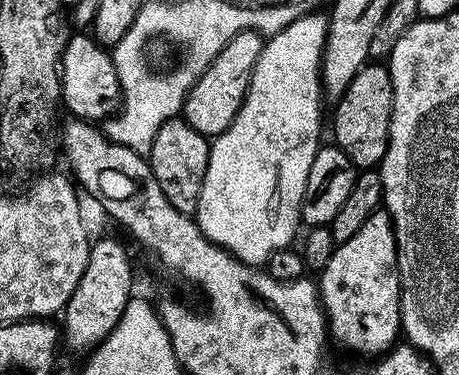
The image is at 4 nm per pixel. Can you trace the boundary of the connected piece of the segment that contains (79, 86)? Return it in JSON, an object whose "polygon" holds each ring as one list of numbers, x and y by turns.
{"polygon":[[69,35,60,56,60,95,63,107,68,107,72,111,69,113,77,120,107,121,119,112,122,97,118,70,114,70,111,51,101,44,95,35]]}

